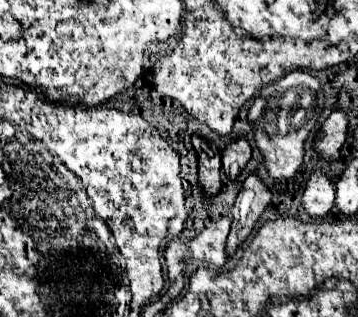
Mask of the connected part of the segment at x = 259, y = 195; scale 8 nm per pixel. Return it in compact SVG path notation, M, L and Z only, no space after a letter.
M249 175L243 181L243 189L237 195L237 201L235 201L235 207L233 207L231 233L229 233L227 243L225 243L227 257L233 257L237 247L249 237L255 221L261 217L261 213L265 211L269 201L271 201L271 193L263 185L263 181L255 175Z

